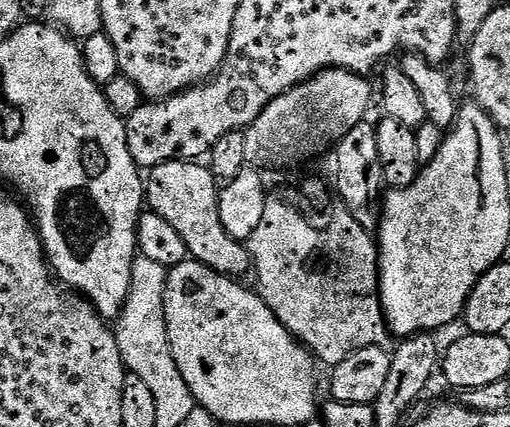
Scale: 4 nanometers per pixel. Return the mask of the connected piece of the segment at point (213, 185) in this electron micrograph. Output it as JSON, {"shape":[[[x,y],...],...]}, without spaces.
{"shape":[[[173,160],[149,169],[144,200],[149,211],[160,214],[164,222],[176,226],[184,238],[187,253],[221,276],[242,278],[251,271],[250,250],[243,241],[234,240],[220,222],[220,184],[211,169],[202,162]]]}

